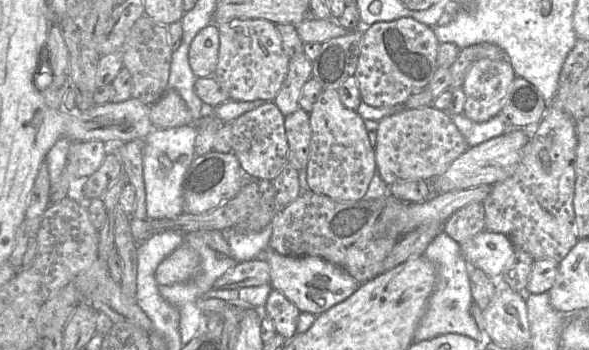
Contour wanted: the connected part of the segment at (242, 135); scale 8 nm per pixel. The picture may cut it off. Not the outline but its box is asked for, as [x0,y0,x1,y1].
[232,102,289,180]

